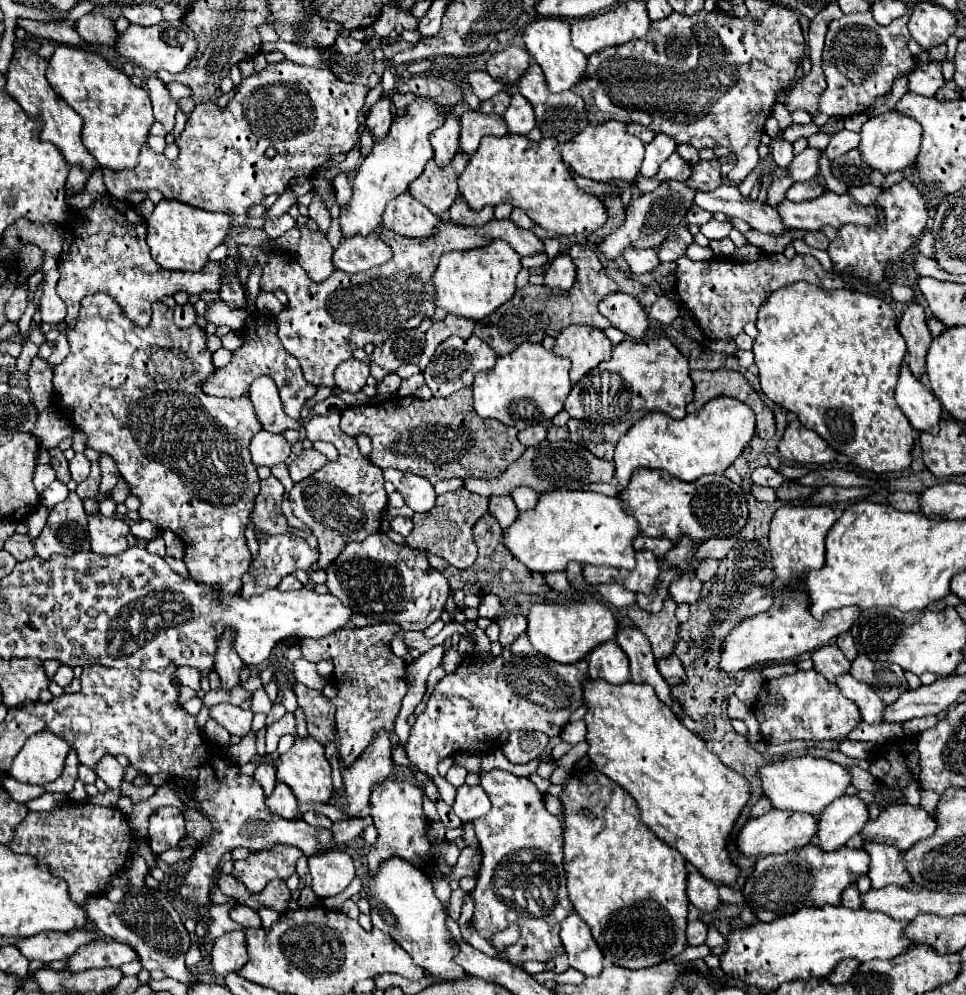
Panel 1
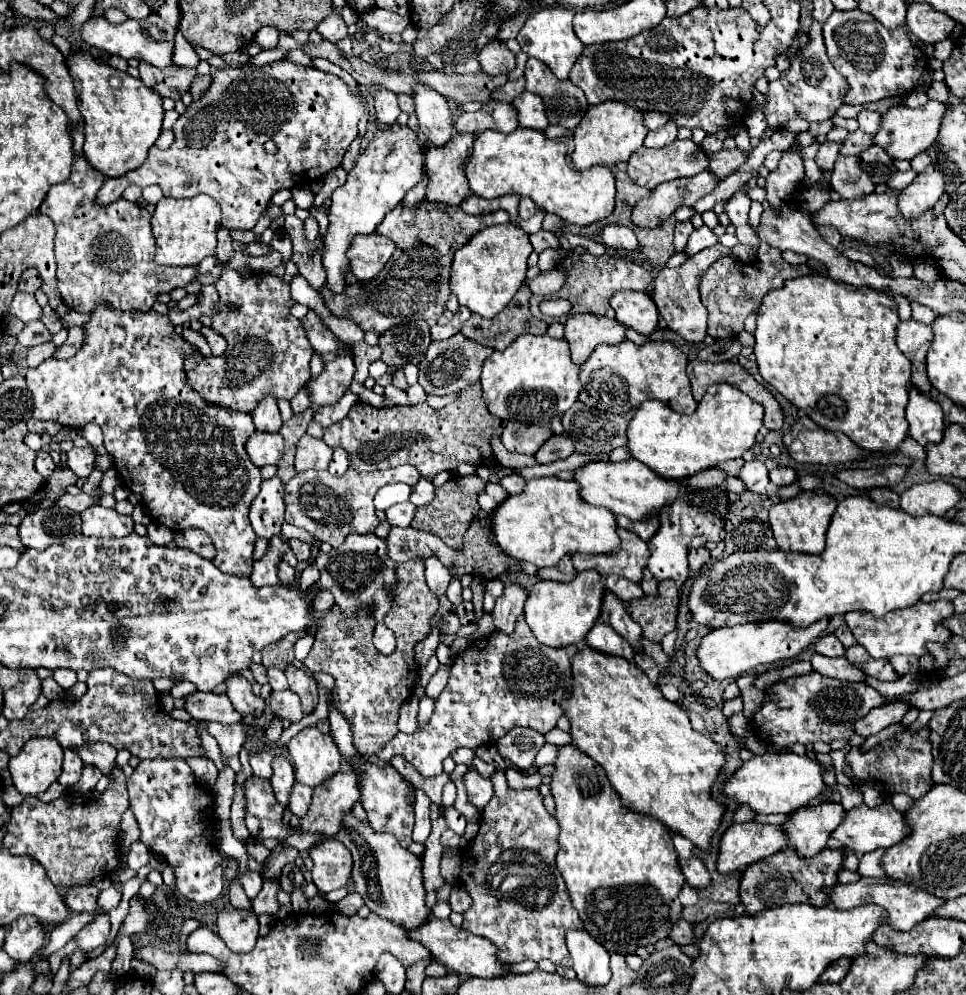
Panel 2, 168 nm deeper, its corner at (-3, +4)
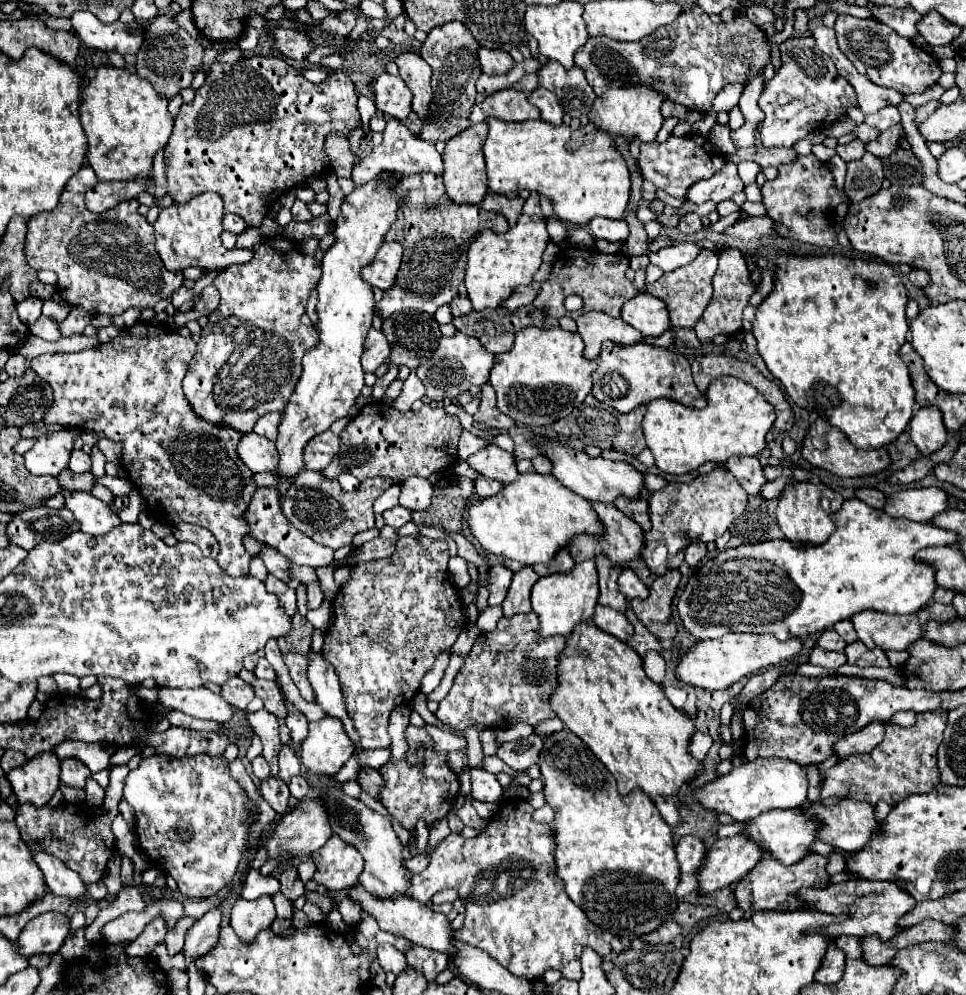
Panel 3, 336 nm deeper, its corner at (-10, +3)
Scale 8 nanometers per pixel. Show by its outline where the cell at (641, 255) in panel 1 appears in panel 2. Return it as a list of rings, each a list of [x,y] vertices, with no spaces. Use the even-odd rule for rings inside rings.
[[[607,225],[601,233],[603,243],[607,243],[613,249],[625,249],[629,253],[641,251],[641,245],[637,243],[635,233],[629,227],[621,227],[621,225]]]

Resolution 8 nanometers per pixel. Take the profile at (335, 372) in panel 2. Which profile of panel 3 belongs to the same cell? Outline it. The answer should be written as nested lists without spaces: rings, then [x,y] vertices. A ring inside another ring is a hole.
[[[386,174],[382,184],[372,180],[360,188],[354,188],[354,192],[348,194],[346,202],[342,204],[342,212],[334,224],[336,242],[322,258],[322,278],[316,286],[318,344],[302,358],[302,376],[286,404],[286,410],[282,412],[282,422],[278,426],[276,476],[296,476],[304,468],[302,450],[306,442],[328,430],[332,422],[344,418],[364,388],[360,356],[366,334],[372,328],[374,294],[372,286],[362,282],[360,270],[374,260],[380,244],[384,242],[384,234],[394,222],[394,214],[398,210],[394,182],[394,174]]]

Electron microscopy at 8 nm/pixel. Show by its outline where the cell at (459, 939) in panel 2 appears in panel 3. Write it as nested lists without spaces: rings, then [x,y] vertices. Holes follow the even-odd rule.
[[[354,884],[348,890],[348,898],[352,902],[358,902],[362,906],[362,910],[368,912],[378,922],[380,930],[392,932],[396,936],[402,936],[402,938],[410,940],[412,944],[426,946],[430,950],[438,950],[438,952],[444,952],[444,954],[452,954],[454,952],[454,948],[450,946],[452,928],[450,928],[450,922],[446,920],[444,914],[438,914],[432,908],[428,908],[428,906],[424,906],[420,902],[414,902],[412,898],[406,898],[402,894],[392,894],[390,898],[378,898],[378,896],[366,892],[360,884]]]

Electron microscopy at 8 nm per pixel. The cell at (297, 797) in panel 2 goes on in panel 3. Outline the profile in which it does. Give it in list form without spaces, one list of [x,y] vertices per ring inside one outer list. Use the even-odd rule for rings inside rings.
[[[300,774],[294,776],[294,778],[290,778],[288,790],[290,790],[290,794],[292,794],[294,798],[298,798],[298,800],[306,798],[306,794],[308,794],[308,782],[306,782],[306,778],[300,776]]]

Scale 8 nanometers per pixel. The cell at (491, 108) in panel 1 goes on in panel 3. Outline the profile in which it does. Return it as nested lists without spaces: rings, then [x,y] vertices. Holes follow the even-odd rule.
[[[526,74],[524,78],[520,78],[520,80],[514,84],[516,90],[522,90],[522,92],[526,92],[526,94],[530,94],[536,86],[538,86],[538,76],[536,76],[536,74]]]

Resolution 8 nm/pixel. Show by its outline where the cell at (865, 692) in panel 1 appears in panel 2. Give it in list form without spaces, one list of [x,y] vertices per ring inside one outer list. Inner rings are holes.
[[[815,653],[811,659],[811,665],[813,665],[813,671],[817,671],[825,677],[835,677],[839,681],[865,683],[865,677],[867,677],[861,669],[855,669],[855,665],[851,665],[845,657],[831,659],[831,657],[821,657],[819,653]]]

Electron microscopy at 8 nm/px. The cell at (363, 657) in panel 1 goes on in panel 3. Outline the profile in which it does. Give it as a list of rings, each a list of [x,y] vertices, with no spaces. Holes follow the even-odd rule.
[[[424,536],[398,538],[396,550],[390,558],[360,562],[352,568],[350,580],[342,584],[334,600],[334,622],[324,636],[322,656],[338,674],[344,694],[346,712],[354,722],[360,738],[360,748],[388,748],[388,716],[394,706],[404,702],[404,694],[416,694],[420,680],[432,668],[434,660],[452,648],[466,624],[464,604],[458,588],[448,578],[448,544],[444,540],[430,540]]]

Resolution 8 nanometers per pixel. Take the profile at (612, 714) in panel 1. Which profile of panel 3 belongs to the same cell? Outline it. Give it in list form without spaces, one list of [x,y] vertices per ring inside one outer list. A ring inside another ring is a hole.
[[[592,622],[576,624],[566,639],[564,652],[558,656],[556,678],[558,684],[550,696],[550,708],[564,722],[564,726],[574,732],[614,774],[620,794],[640,788],[650,798],[672,796],[680,784],[692,780],[702,768],[702,762],[694,760],[688,752],[688,740],[696,732],[694,722],[668,702],[662,686],[654,684],[646,676],[642,658],[622,640],[604,634]]]

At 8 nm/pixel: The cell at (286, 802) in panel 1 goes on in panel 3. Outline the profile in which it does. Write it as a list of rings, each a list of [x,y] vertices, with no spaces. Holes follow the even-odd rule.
[[[282,744],[282,750],[278,754],[278,764],[280,764],[280,778],[288,782],[294,774],[300,772],[300,762],[296,756],[296,750],[290,744]]]

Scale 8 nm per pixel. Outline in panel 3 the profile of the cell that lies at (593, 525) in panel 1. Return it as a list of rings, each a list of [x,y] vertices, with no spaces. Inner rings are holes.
[[[534,472],[518,474],[518,478],[504,484],[498,494],[470,504],[466,522],[472,536],[488,554],[506,556],[528,566],[550,562],[558,548],[568,546],[570,538],[582,532],[590,536],[594,536],[594,532],[602,534],[602,524],[598,516],[594,516],[588,500],[562,486],[554,476]]]

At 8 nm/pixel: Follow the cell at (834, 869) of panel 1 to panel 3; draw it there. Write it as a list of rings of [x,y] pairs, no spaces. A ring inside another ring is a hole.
[[[808,854],[804,856],[800,862],[792,864],[792,866],[782,866],[780,862],[774,862],[774,858],[764,856],[738,884],[734,890],[736,896],[736,904],[738,908],[744,910],[744,918],[750,918],[752,912],[758,910],[780,910],[780,912],[788,912],[794,908],[804,908],[798,898],[796,892],[800,888],[824,888],[828,884],[828,872],[826,872],[826,856],[818,856],[818,854]]]

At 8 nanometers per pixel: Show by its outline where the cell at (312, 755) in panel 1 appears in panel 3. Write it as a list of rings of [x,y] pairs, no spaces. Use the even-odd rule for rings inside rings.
[[[326,716],[318,722],[310,722],[310,734],[302,742],[300,756],[310,774],[334,776],[354,750],[356,746],[344,732],[342,722]]]

